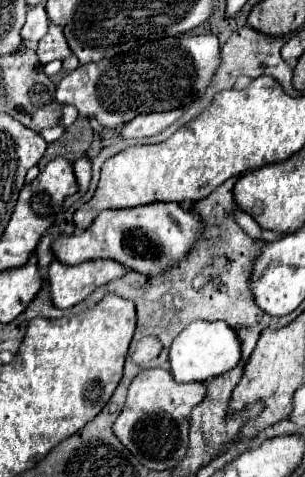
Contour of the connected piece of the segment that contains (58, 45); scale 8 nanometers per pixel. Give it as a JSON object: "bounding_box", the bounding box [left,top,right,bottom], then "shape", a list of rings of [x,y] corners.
{"bounding_box":[37,23,71,65],"shape":[[[53,23],[49,25],[47,35],[39,41],[37,55],[43,65],[53,59],[65,59],[71,55],[71,49],[69,49],[65,35],[63,35],[63,29],[59,29],[59,25],[53,25]]]}

